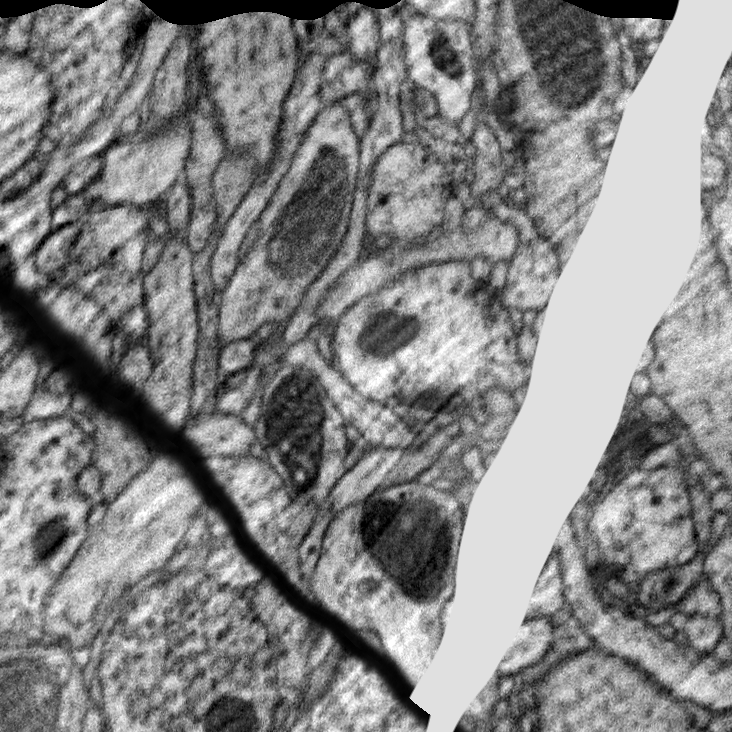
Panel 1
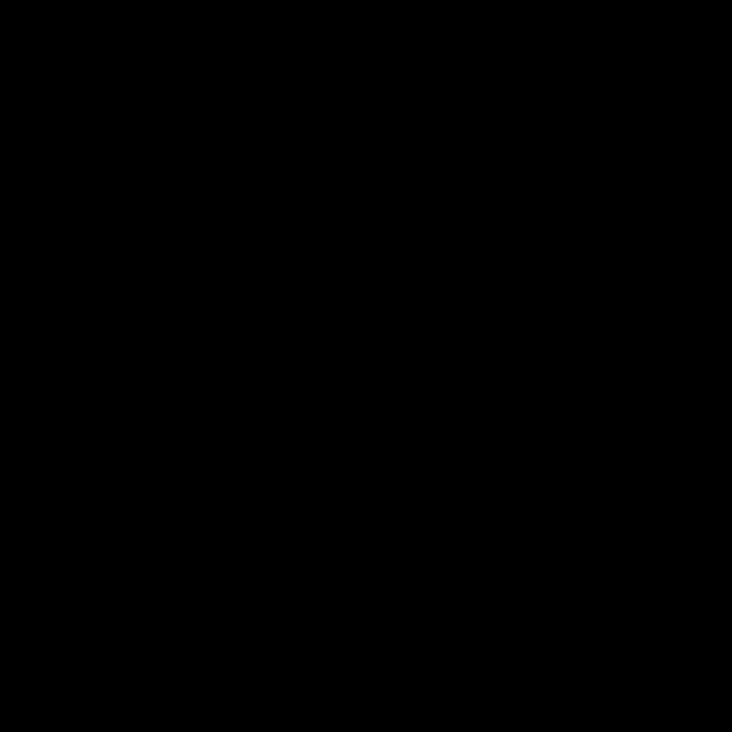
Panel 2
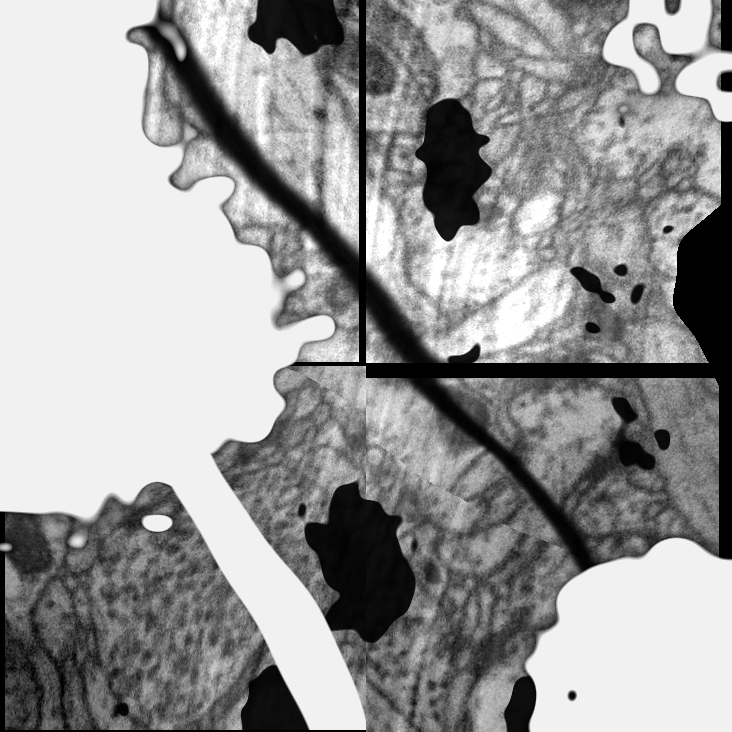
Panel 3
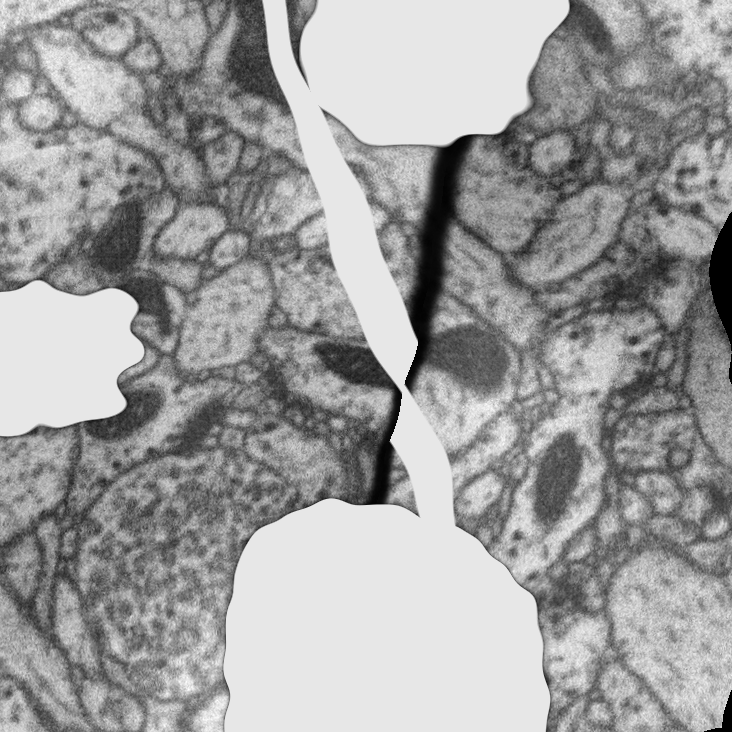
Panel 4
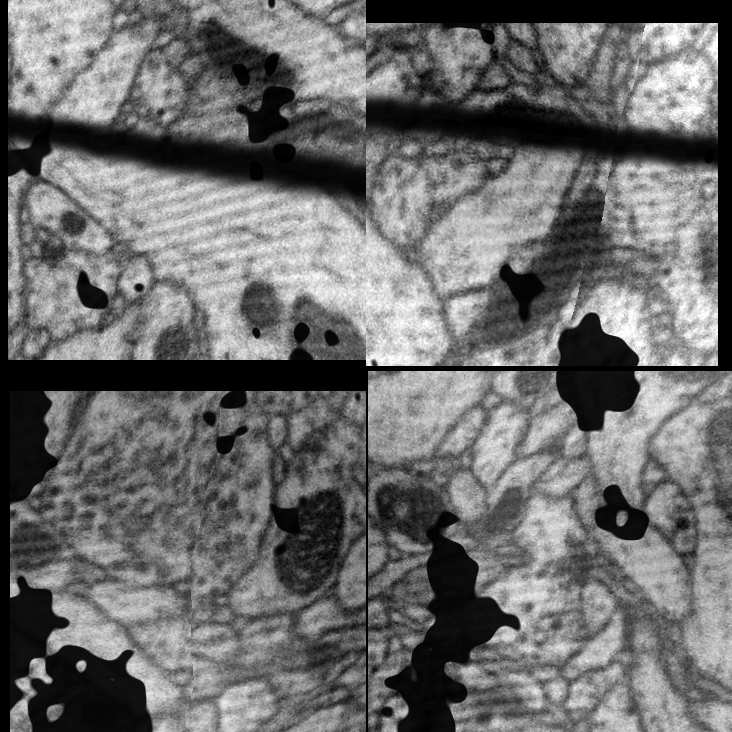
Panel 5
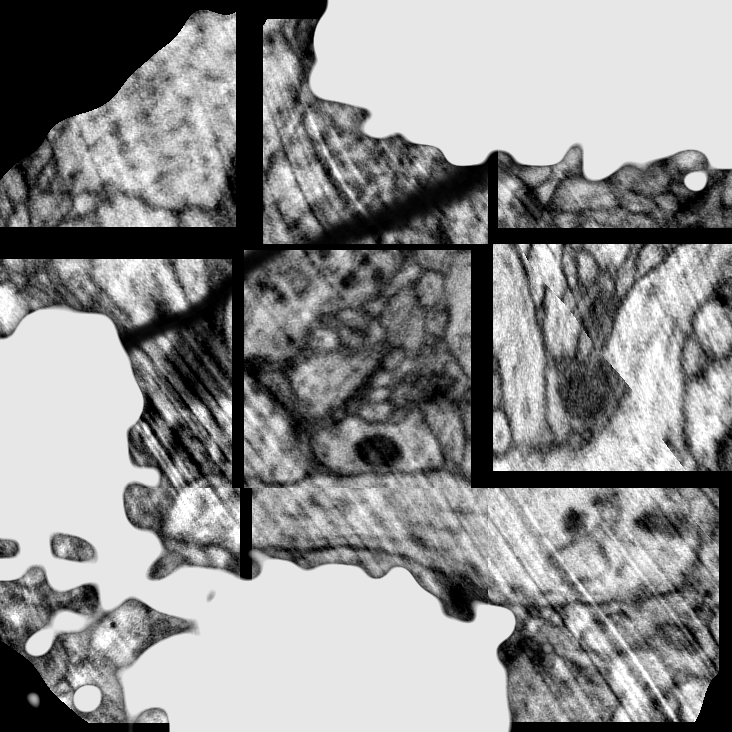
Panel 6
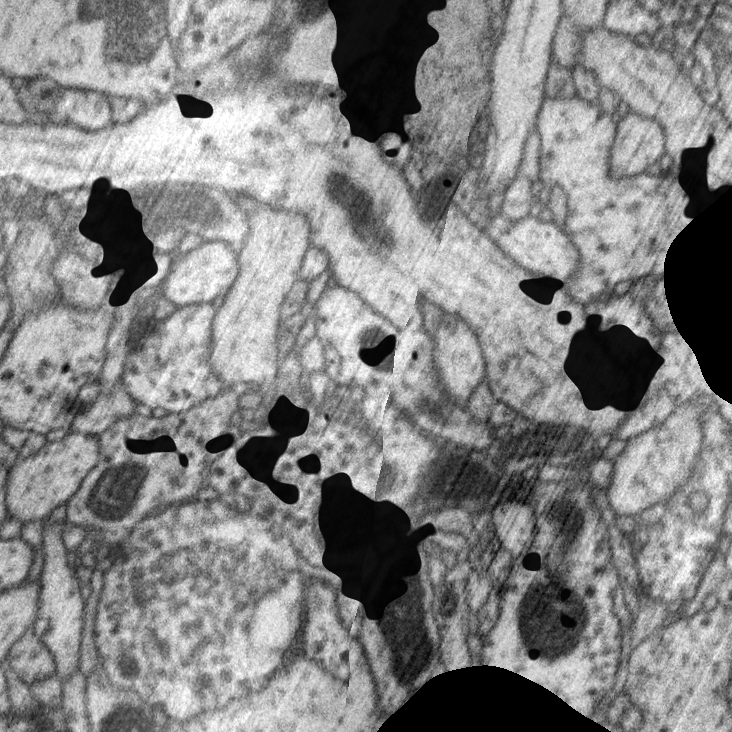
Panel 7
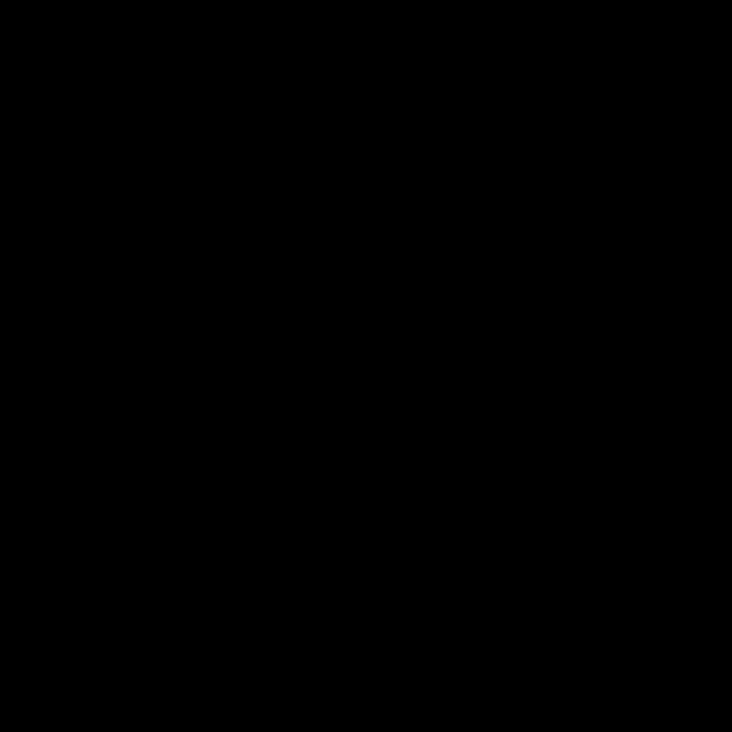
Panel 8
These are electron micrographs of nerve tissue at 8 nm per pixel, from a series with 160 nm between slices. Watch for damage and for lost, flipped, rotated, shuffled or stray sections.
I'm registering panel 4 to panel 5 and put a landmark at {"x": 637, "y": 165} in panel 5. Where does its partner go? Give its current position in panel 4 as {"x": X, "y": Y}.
{"x": 481, "y": 404}

